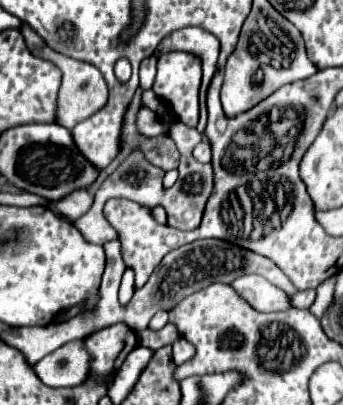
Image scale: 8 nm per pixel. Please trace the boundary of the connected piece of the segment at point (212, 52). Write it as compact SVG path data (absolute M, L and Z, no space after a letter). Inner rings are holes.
M181 28L175 30L171 36L167 36L159 48L159 52L171 52L171 50L183 50L199 56L203 60L203 84L199 90L200 115L197 124L199 132L204 132L207 124L206 97L211 78L215 76L217 70L217 56L219 56L219 40L203 30L203 28Z

